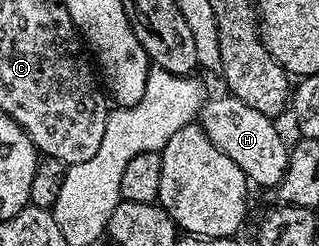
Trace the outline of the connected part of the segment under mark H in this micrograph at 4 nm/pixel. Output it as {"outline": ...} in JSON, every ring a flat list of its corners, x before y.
{"outline":[[229,96,223,98,212,97,202,103,200,111,200,125,203,132,208,136,208,140,216,146,216,148,224,152,224,156,228,156,228,160,232,160,232,164,236,164,236,168,240,168,240,172,244,172,247,179,251,183,254,182,258,186,277,187,281,182,284,172,288,168,288,160,290,159,290,150,288,142,278,135,275,119,264,116,264,112,256,112,256,108,248,108,248,104,244,104,244,100,236,100]]}

